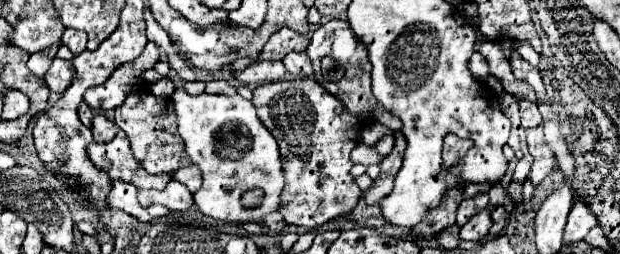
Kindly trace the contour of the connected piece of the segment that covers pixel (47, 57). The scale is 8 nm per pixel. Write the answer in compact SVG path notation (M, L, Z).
M57 43L57 45L51 45L49 49L43 49L41 53L33 53L33 55L29 57L29 61L27 61L29 71L35 73L39 79L43 79L45 73L47 73L47 69L49 69L49 65L51 65L53 59L55 59L57 49L59 49L59 43Z

